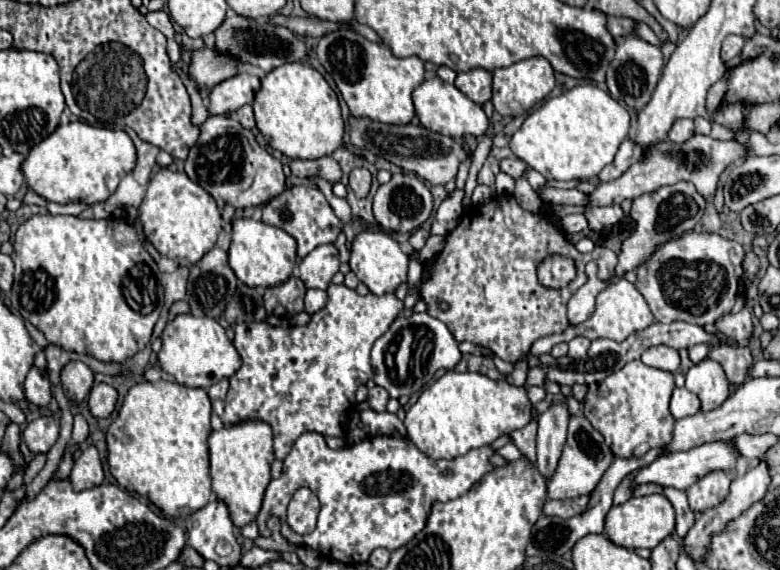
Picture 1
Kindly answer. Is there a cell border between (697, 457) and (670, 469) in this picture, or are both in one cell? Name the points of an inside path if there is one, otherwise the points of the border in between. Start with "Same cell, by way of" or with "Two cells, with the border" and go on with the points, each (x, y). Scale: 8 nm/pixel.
Same cell, by way of (678, 472)

